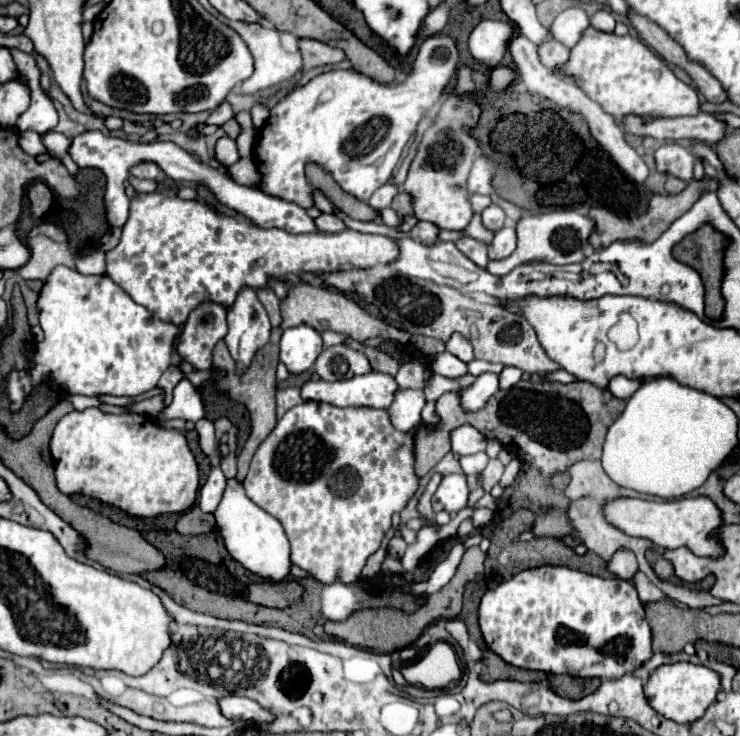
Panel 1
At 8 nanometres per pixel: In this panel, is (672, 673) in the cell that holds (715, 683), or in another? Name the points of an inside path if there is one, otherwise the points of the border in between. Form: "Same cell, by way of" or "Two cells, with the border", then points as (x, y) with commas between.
Same cell, by way of (693, 677)

